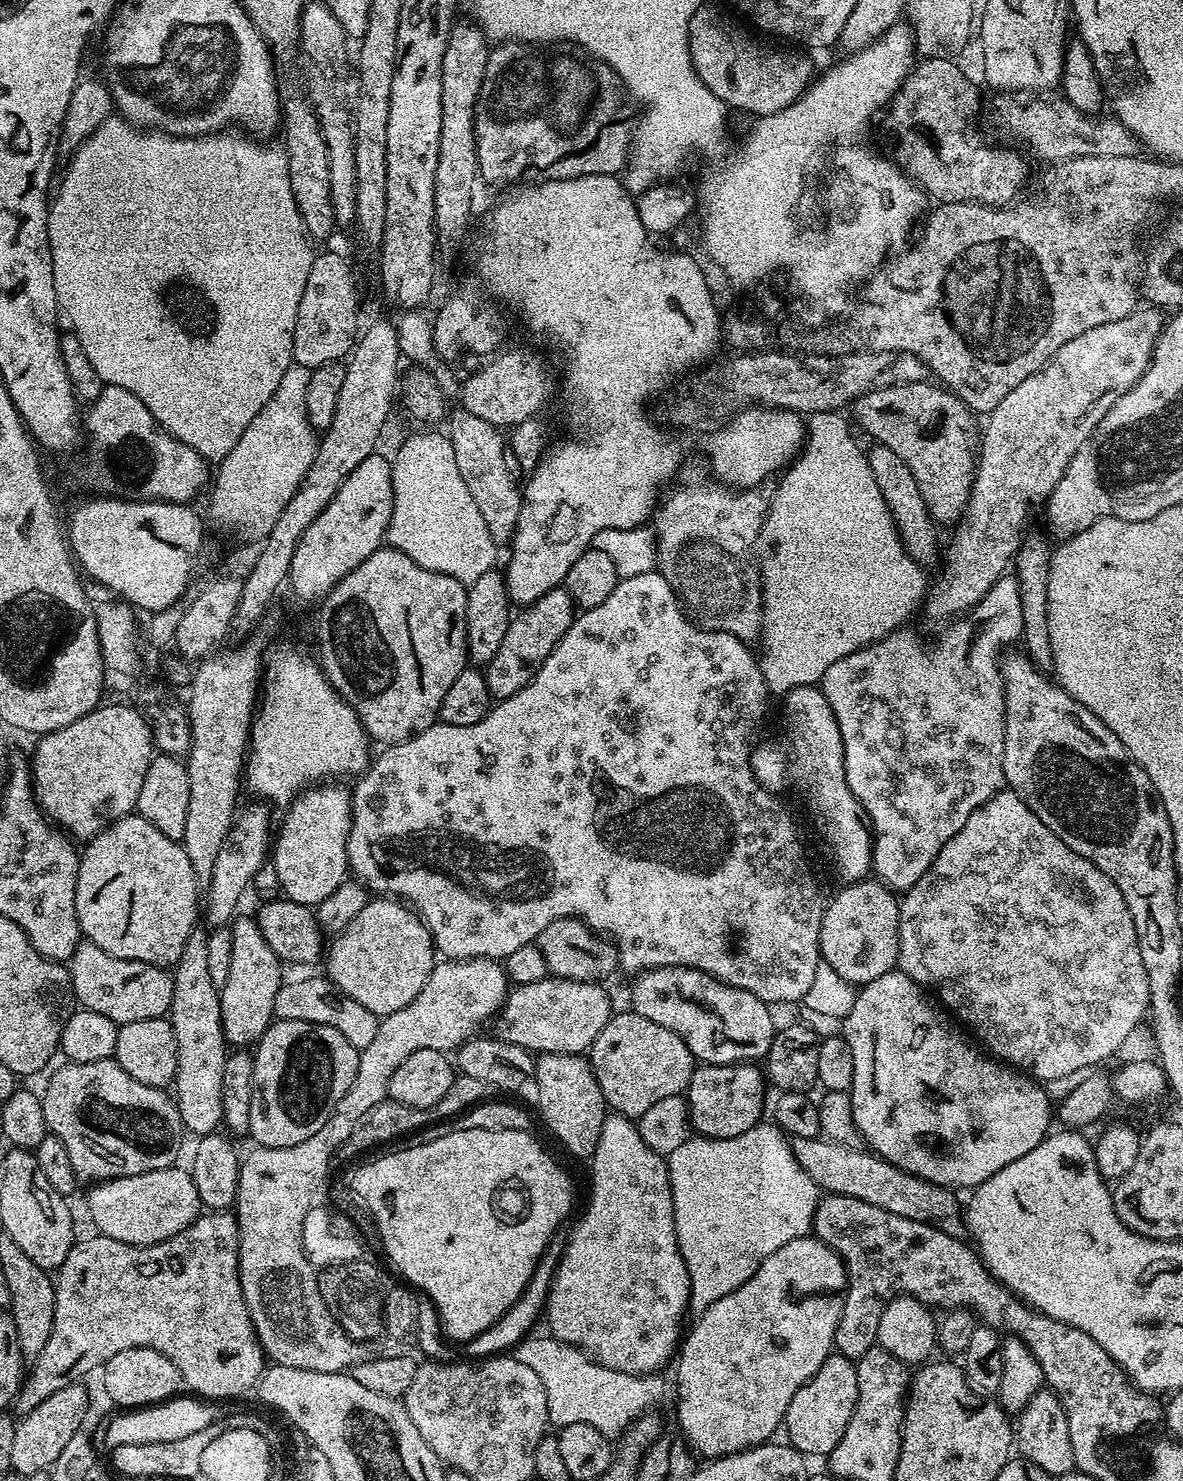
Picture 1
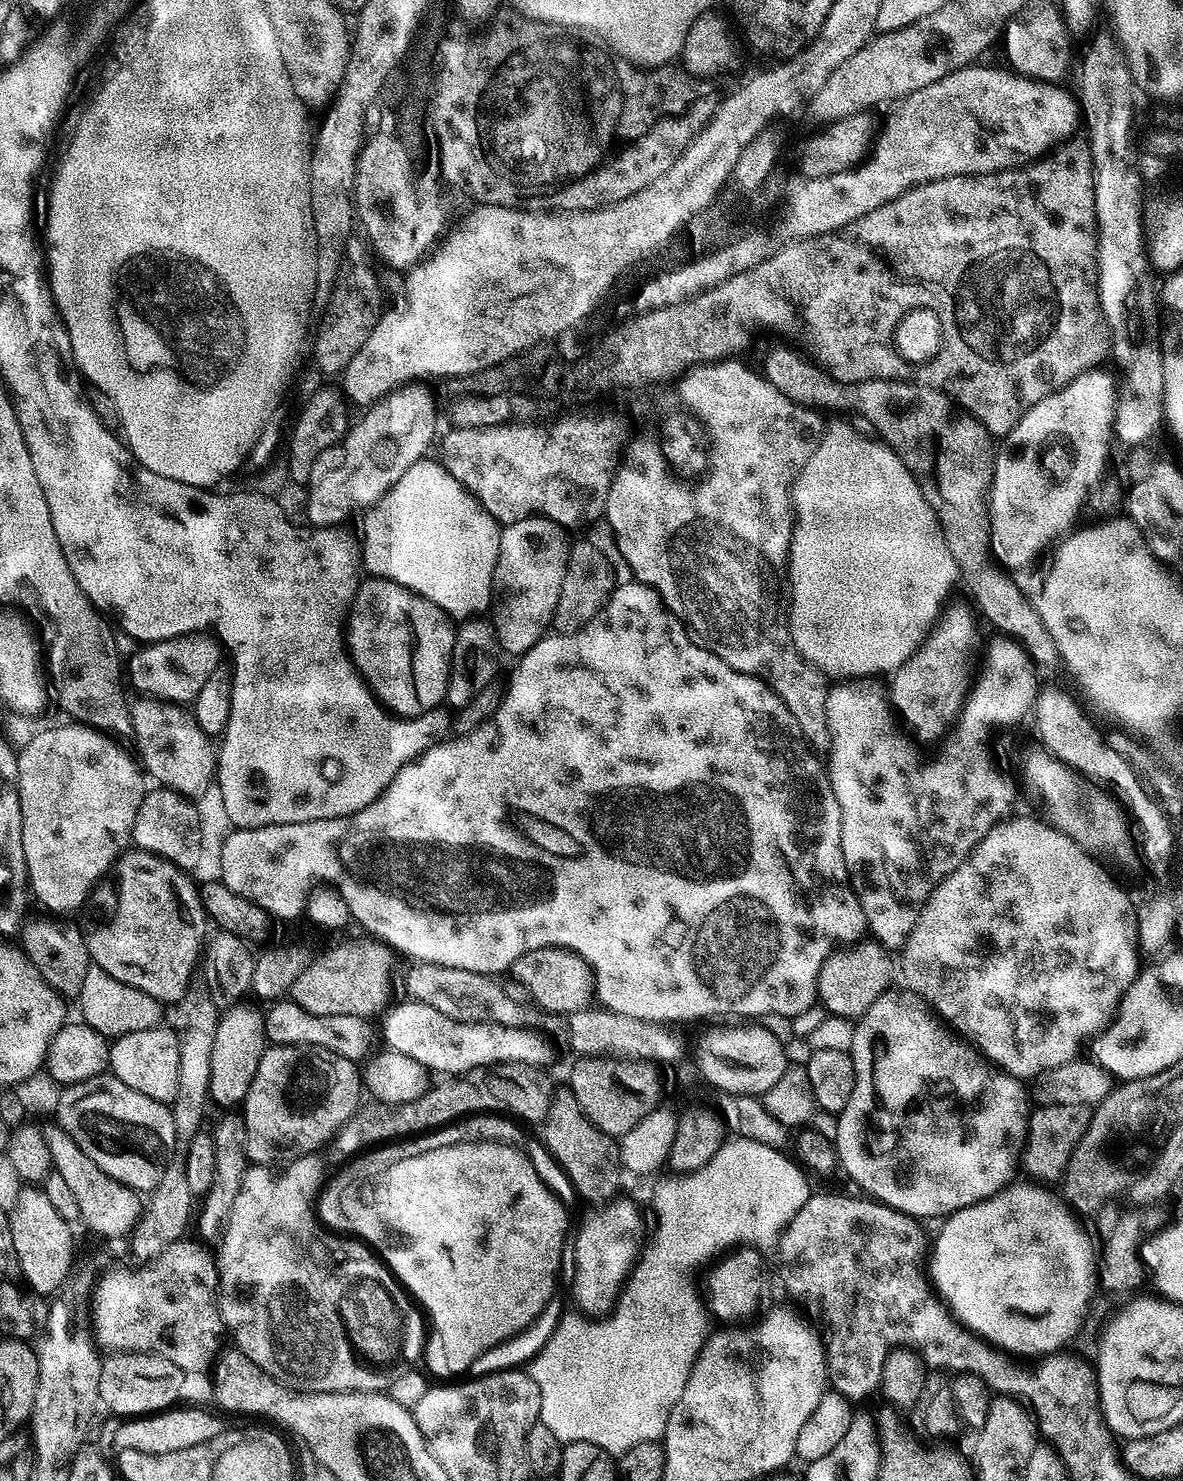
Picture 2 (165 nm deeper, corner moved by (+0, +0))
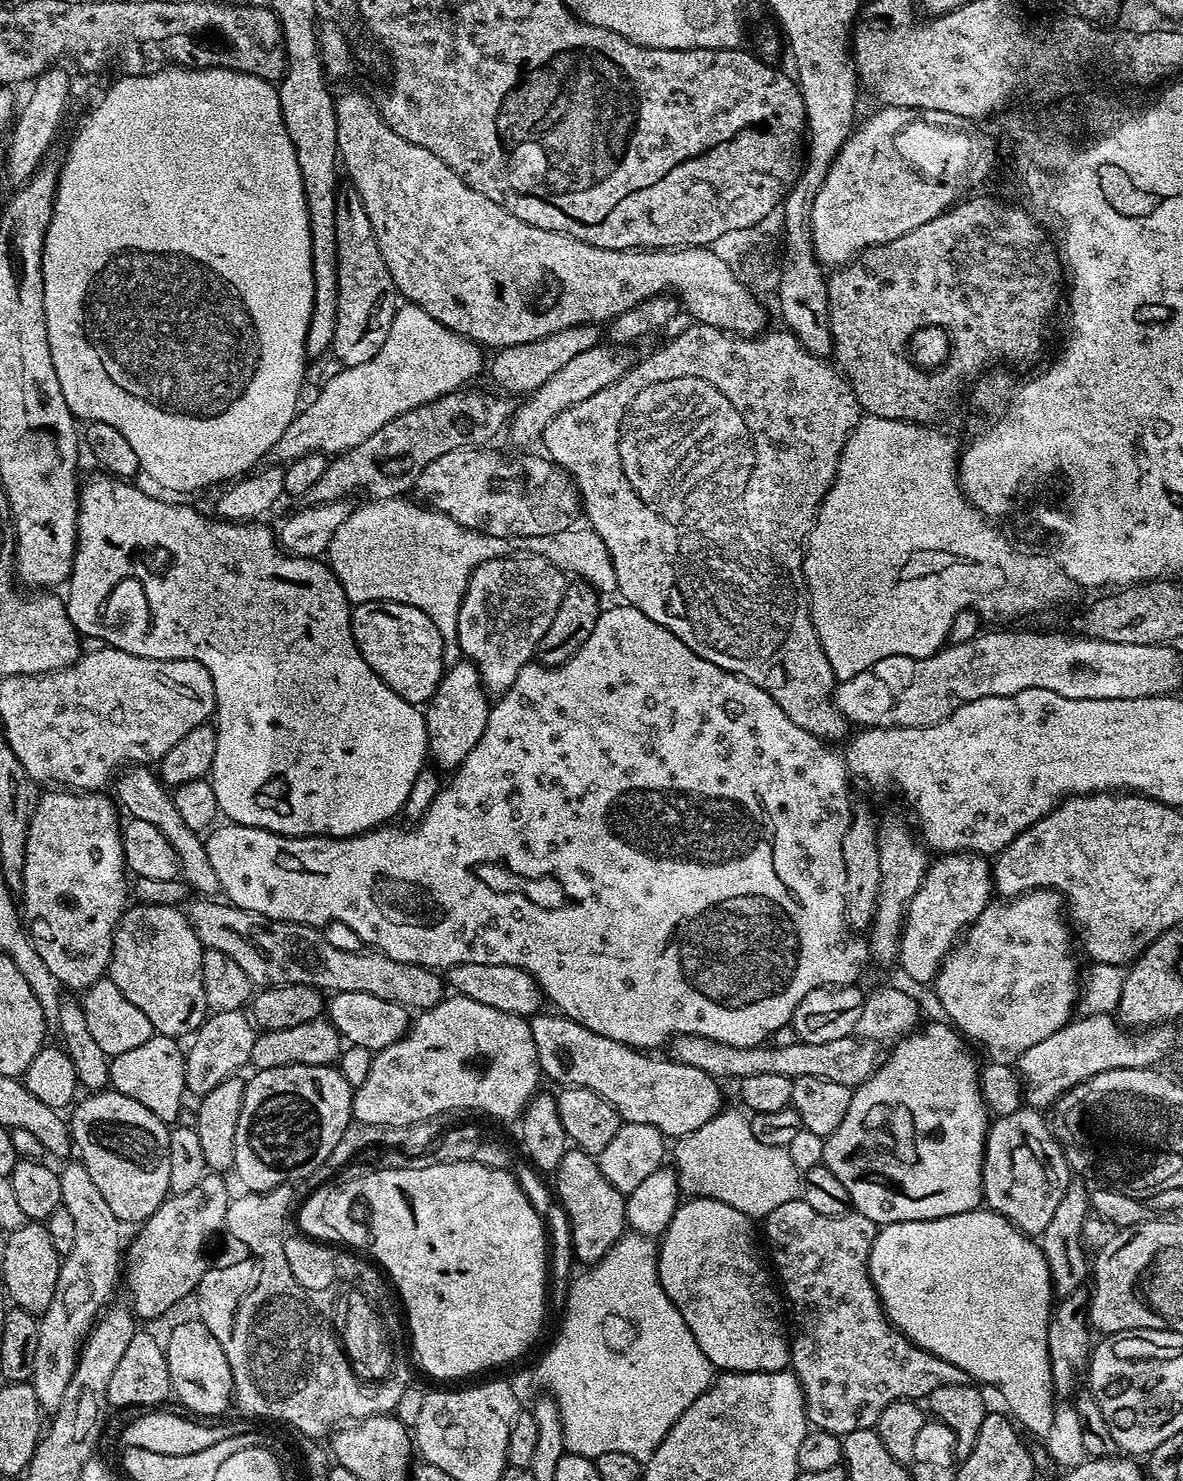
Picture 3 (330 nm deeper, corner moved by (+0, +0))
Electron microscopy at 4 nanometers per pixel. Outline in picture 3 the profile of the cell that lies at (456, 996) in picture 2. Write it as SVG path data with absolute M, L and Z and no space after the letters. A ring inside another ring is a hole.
M200 898L196 900L187 905L186 915L200 944L205 949L218 950L232 957L257 987L310 985L334 994L374 994L375 997L393 1000L396 1004L419 1011L433 1008L445 997L445 981L435 969L424 968L420 964L400 963L374 950L352 952L335 949L326 941L320 928L308 924L268 921L262 915L242 911L228 902L216 905L216 902L205 902Z

